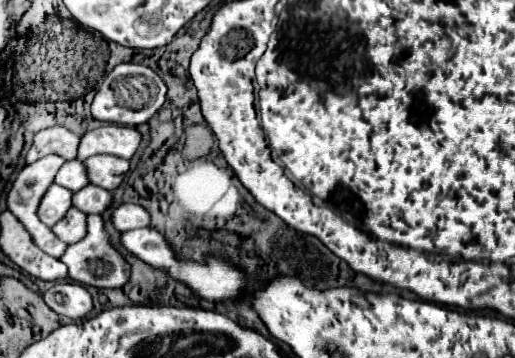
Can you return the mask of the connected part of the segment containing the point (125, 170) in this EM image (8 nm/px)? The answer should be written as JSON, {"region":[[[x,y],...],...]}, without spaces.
{"region":[[[96,155],[96,157],[88,157],[84,161],[86,169],[88,169],[88,177],[92,185],[104,187],[104,189],[118,189],[126,175],[130,173],[130,161],[120,159],[120,157],[112,157],[112,155]]]}

